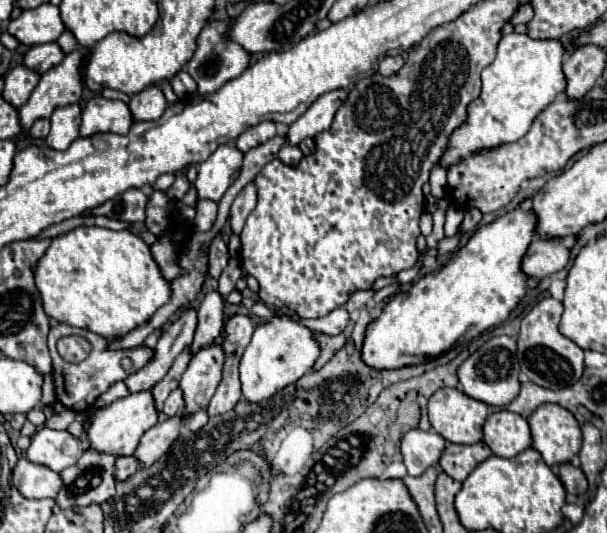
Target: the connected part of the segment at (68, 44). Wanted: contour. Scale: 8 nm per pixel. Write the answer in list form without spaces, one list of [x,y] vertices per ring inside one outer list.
[[[63,31],[61,37],[57,39],[57,43],[59,43],[59,47],[61,47],[65,53],[71,53],[75,47],[79,47],[79,43],[77,43],[77,39],[73,39],[73,33],[71,33],[71,31]]]

